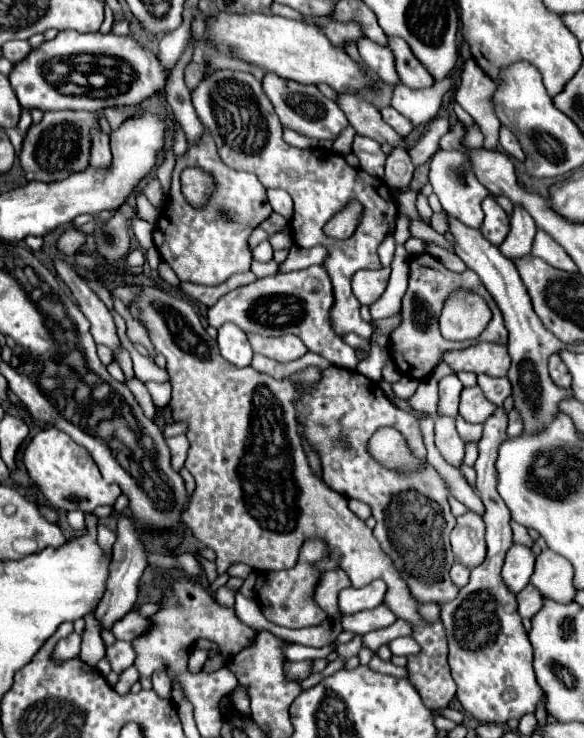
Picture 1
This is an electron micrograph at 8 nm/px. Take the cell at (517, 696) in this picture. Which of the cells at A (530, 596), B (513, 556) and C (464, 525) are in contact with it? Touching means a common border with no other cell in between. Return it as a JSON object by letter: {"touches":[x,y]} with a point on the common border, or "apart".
{"A":{"touches":[516,607]},"B":{"touches":[501,571]},"C":{"touches":[485,542]}}

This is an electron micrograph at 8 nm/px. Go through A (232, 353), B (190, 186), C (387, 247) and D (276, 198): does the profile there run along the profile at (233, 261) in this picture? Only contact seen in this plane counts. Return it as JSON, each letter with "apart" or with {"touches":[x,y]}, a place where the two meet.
{"A":"apart","B":{"touches":[184,195]},"C":"apart","D":{"touches":[269,200]}}

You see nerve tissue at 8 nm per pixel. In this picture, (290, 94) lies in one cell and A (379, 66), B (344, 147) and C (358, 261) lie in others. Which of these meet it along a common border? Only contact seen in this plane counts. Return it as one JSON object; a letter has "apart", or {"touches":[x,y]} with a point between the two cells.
{"A":"apart","B":{"touches":[341,132]},"C":{"touches":[272,104]}}

